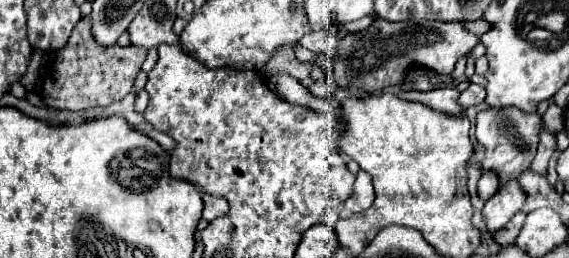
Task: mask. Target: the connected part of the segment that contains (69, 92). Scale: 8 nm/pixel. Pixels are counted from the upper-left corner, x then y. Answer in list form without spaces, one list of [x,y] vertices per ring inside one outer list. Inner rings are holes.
[[[83,17],[75,25],[67,45],[59,49],[51,61],[51,73],[47,73],[41,87],[43,101],[49,107],[69,109],[69,111],[103,107],[121,101],[131,91],[133,81],[141,71],[141,63],[145,61],[145,57],[147,51],[135,45],[127,45],[127,47],[119,47],[117,43],[109,47],[97,45],[91,33],[89,17]]]

